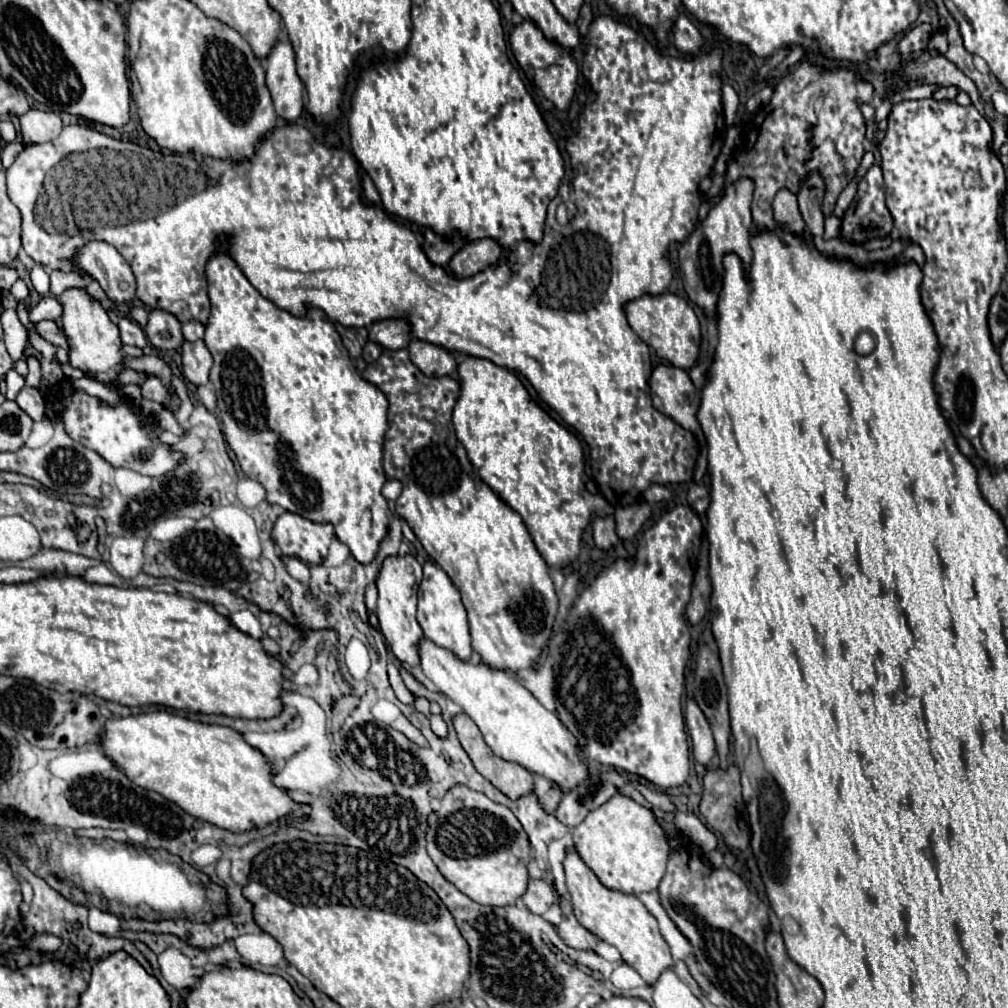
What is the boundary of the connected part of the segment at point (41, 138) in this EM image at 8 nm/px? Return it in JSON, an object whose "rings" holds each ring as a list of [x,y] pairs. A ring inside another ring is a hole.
{"rings":[[[33,110],[23,116],[17,116],[21,126],[21,136],[25,144],[49,142],[61,132],[61,118],[55,112]]]}

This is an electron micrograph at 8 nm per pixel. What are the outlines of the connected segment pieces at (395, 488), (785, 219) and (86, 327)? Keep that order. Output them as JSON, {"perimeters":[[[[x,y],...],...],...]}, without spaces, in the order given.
{"perimeters":[[[[391,480],[391,482],[387,482],[387,484],[383,486],[383,496],[385,496],[387,500],[397,500],[397,496],[401,494],[401,488],[403,488],[403,484],[401,484],[399,480]]],[[[779,190],[775,194],[773,212],[775,212],[775,220],[785,224],[791,234],[803,234],[805,222],[803,222],[801,214],[799,214],[797,196],[791,190]]],[[[67,288],[61,296],[57,296],[63,316],[61,324],[69,338],[69,362],[75,368],[81,368],[83,372],[91,374],[99,382],[111,382],[115,380],[117,372],[123,368],[123,352],[121,352],[121,338],[119,328],[109,320],[103,306],[91,298],[91,294],[85,288]]]]}

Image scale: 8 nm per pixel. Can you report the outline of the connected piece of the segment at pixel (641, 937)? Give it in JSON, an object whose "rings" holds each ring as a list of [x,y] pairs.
{"rings":[[[569,848],[565,852],[563,868],[565,868],[567,890],[571,894],[571,902],[573,902],[577,920],[587,930],[597,934],[603,942],[615,946],[621,952],[623,960],[629,966],[633,966],[647,984],[655,984],[657,978],[661,976],[661,972],[665,968],[673,966],[669,946],[657,928],[657,920],[647,912],[647,908],[641,904],[641,900],[637,896],[623,894],[619,890],[611,890],[611,888],[603,886],[599,882],[599,878],[595,876],[595,872],[581,860],[581,856],[577,854],[575,848]]]}

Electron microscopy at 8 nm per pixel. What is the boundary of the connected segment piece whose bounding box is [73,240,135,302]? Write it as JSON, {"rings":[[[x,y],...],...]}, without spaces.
{"rings":[[[87,242],[73,256],[83,272],[91,274],[113,302],[131,302],[135,298],[135,278],[125,258],[107,242]]]}

